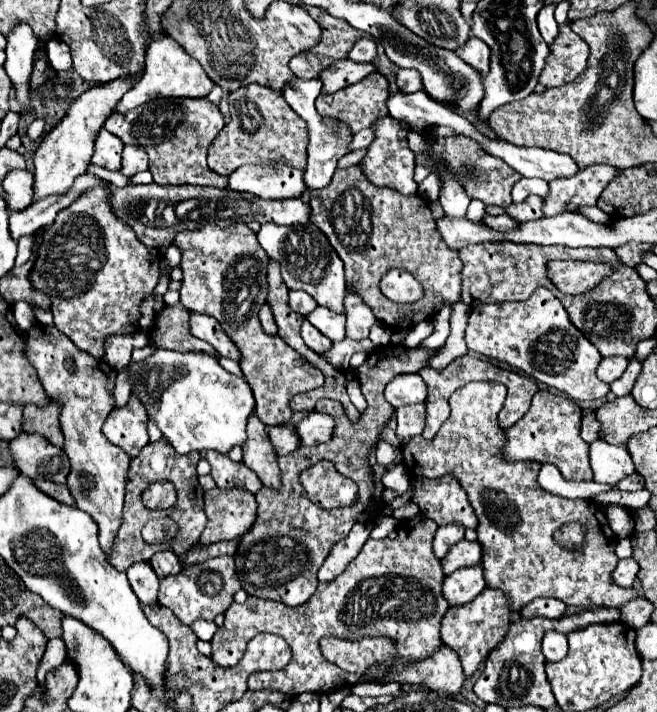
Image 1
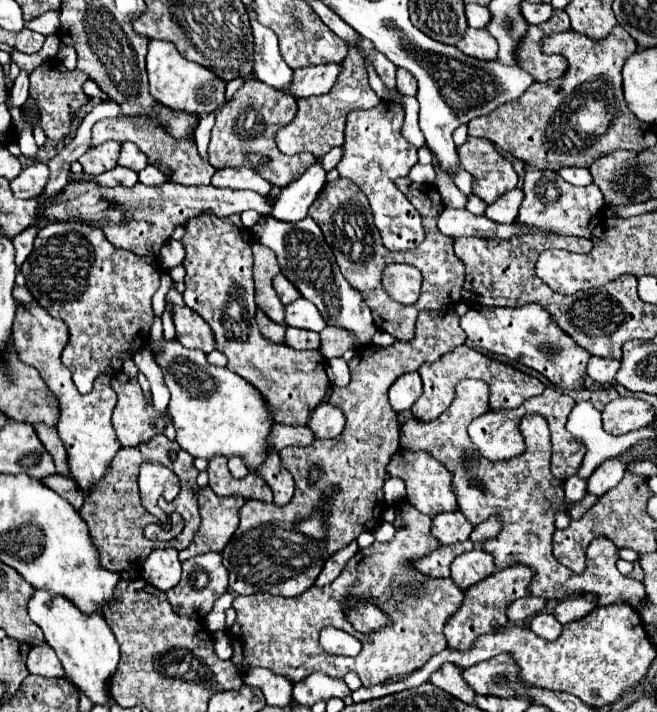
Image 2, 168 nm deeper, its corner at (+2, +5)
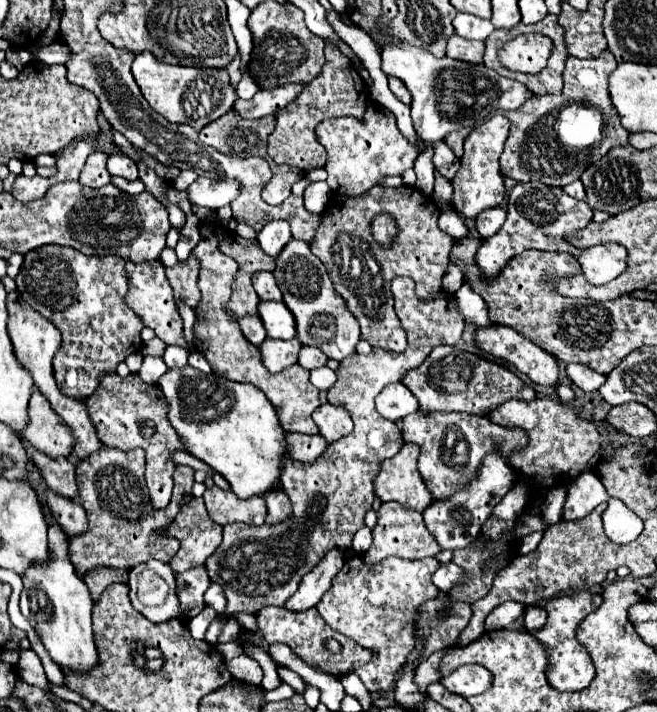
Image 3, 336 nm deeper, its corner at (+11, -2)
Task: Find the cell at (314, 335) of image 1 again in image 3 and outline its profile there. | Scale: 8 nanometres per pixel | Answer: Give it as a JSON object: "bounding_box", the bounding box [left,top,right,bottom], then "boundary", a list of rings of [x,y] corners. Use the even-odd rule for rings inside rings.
{"bounding_box":[261,339,301,371],"boundary":[[[265,339],[265,343],[261,343],[261,355],[263,355],[263,365],[271,371],[283,371],[283,367],[289,367],[297,361],[301,343],[297,343],[297,339],[289,339],[289,341],[277,341],[277,339]]]}

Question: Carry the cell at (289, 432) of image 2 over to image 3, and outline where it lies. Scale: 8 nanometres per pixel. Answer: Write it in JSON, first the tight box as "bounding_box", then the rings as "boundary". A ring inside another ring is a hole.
{"bounding_box":[285,433,327,463],"boundary":[[[287,433],[285,443],[287,443],[287,455],[303,463],[311,463],[327,447],[321,435],[303,435],[303,433]]]}

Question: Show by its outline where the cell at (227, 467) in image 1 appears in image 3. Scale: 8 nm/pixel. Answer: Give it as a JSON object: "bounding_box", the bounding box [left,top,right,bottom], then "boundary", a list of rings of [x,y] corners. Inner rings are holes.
{"bounding_box":[203,485,265,525],"boundary":[[[217,485],[207,487],[203,493],[205,507],[209,511],[209,517],[215,519],[219,525],[243,521],[251,525],[261,525],[265,523],[265,499],[261,495],[249,497],[249,499],[239,499],[231,489],[223,491]]]}

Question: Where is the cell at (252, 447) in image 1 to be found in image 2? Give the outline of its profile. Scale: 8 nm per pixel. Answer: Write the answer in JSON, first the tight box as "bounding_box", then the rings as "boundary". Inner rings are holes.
{"bounding_box":[258,450,294,506],"boundary":[[[272,450],[268,454],[268,458],[262,464],[262,468],[258,470],[258,474],[272,488],[272,492],[274,492],[274,504],[284,506],[284,504],[288,504],[292,500],[292,496],[294,496],[294,478],[280,464],[280,456],[278,456],[276,450]]]}

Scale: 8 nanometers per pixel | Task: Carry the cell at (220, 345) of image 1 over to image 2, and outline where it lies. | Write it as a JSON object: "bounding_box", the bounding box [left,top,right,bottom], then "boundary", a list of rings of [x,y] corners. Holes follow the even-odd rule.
{"bounding_box":[166,288,214,352],"boundary":[[[174,288],[168,290],[166,302],[172,310],[172,320],[176,326],[176,340],[184,348],[198,348],[202,352],[212,352],[214,350],[214,334],[208,328],[208,324],[194,312],[190,310],[180,292],[174,292]]]}

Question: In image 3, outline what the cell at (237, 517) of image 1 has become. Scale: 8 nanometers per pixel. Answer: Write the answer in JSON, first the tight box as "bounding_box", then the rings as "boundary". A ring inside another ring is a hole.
{"bounding_box":[169,497,223,573],"boundary":[[[193,497],[183,505],[171,525],[175,525],[171,537],[181,541],[179,551],[169,563],[173,573],[183,573],[185,569],[203,565],[221,543],[223,527],[209,517],[201,497]]]}

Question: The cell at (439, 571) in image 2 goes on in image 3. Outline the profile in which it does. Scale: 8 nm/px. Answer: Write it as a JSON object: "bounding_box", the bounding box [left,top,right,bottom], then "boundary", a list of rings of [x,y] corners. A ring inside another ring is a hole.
{"bounding_box":[317,555,441,693],"boundary":[[[359,555],[349,557],[345,567],[333,579],[333,585],[321,597],[317,609],[327,625],[335,631],[351,637],[361,647],[373,651],[373,659],[369,665],[361,667],[357,675],[363,685],[373,693],[387,691],[407,655],[415,647],[413,639],[413,619],[417,615],[417,607],[439,595],[439,589],[433,585],[431,575],[441,567],[435,557],[425,557],[421,561],[409,561],[401,557],[389,557],[377,563],[375,567],[365,567]]]}

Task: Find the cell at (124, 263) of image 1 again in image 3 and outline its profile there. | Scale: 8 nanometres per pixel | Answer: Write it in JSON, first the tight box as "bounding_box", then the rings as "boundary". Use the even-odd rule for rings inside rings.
{"bounding_box":[15,245,143,401],"boundary":[[[43,245],[25,255],[25,261],[21,265],[21,271],[15,279],[17,291],[21,297],[45,319],[49,319],[63,335],[61,349],[53,357],[53,375],[55,381],[67,397],[85,401],[89,395],[93,395],[99,387],[99,379],[105,373],[113,373],[115,367],[125,361],[127,355],[139,353],[143,347],[141,341],[141,329],[143,319],[125,303],[125,295],[129,291],[129,275],[125,271],[125,261],[117,255],[107,257],[87,257],[81,251],[75,251],[73,247],[61,247],[61,245]]]}

